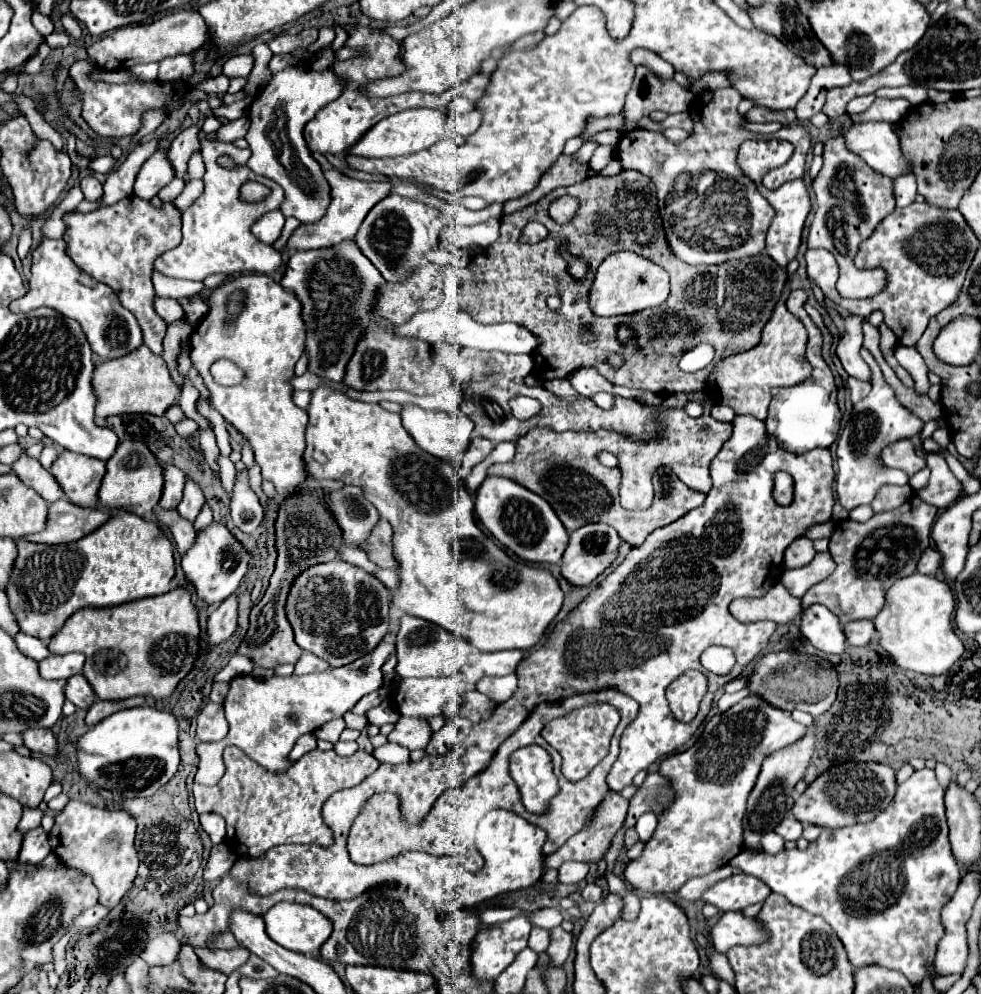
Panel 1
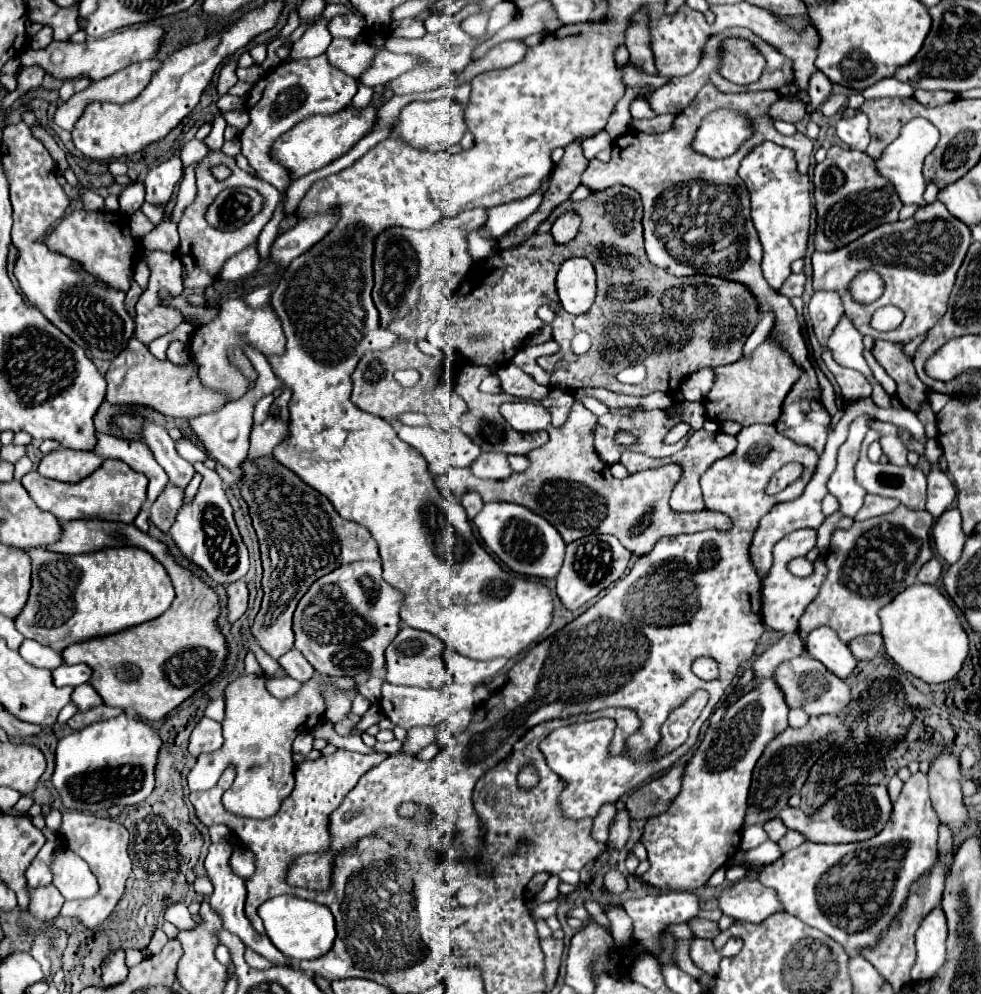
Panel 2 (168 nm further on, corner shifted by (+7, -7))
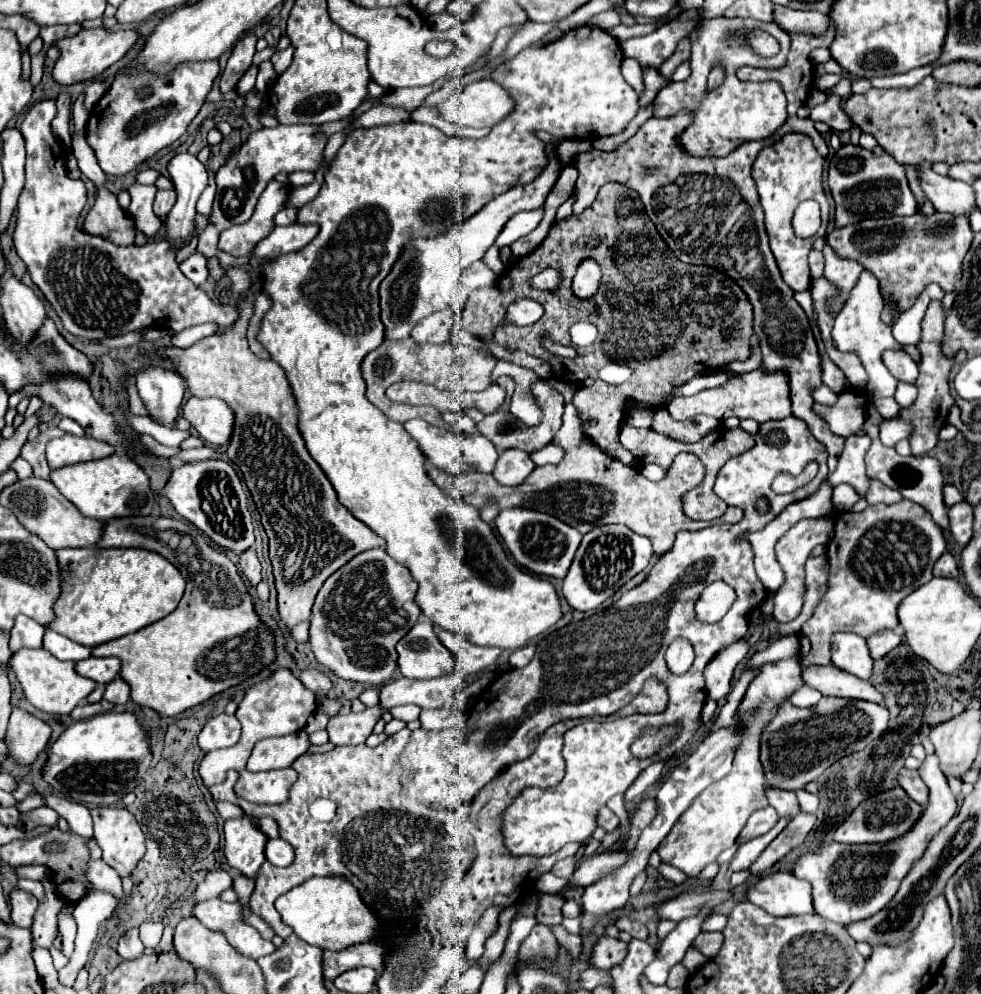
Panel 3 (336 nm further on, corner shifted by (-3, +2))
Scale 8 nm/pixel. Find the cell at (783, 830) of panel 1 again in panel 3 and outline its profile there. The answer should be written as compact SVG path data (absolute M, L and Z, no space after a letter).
M768 787L766 799L778 811L778 815L796 815L800 811L796 795L792 791L778 791L774 787Z

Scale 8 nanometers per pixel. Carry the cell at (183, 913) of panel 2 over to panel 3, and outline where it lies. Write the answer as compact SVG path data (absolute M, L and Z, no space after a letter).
M210 899L210 901L198 903L192 915L198 917L206 927L222 931L228 937L230 945L250 959L258 959L262 955L276 951L272 941L262 939L258 929L246 923L240 903L226 903L222 899Z

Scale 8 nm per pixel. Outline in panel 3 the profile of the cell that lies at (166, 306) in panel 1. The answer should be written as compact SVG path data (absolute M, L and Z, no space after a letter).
M134 183L128 189L128 193L132 197L128 215L132 217L134 227L140 229L146 237L154 237L158 233L158 229L162 227L160 219L152 213L152 201L154 201L154 195L156 195L156 187Z

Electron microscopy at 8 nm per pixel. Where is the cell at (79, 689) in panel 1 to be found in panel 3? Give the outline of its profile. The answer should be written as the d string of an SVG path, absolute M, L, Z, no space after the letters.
M114 679L114 683L106 685L104 699L114 705L124 705L130 699L130 685L124 679Z

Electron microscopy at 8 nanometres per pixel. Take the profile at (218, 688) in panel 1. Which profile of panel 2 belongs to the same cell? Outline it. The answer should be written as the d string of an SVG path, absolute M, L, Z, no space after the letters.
M218 698L210 702L204 711L204 715L221 723L225 715L224 700L222 698Z

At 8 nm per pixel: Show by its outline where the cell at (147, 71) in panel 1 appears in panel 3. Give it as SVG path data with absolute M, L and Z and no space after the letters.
M54 101L36 103L28 111L20 127L26 139L26 183L18 197L14 247L18 257L26 263L32 281L40 287L48 303L58 313L64 329L76 337L96 341L104 337L124 335L142 327L168 327L174 333L180 333L192 325L214 321L218 323L220 333L228 325L232 325L238 317L236 307L214 303L200 287L196 287L186 275L182 275L176 263L176 255L174 251L170 251L170 245L166 241L118 247L102 237L92 237L78 229L78 217L86 205L86 187L80 179L70 179L66 173L66 153L50 131L54 115Z

